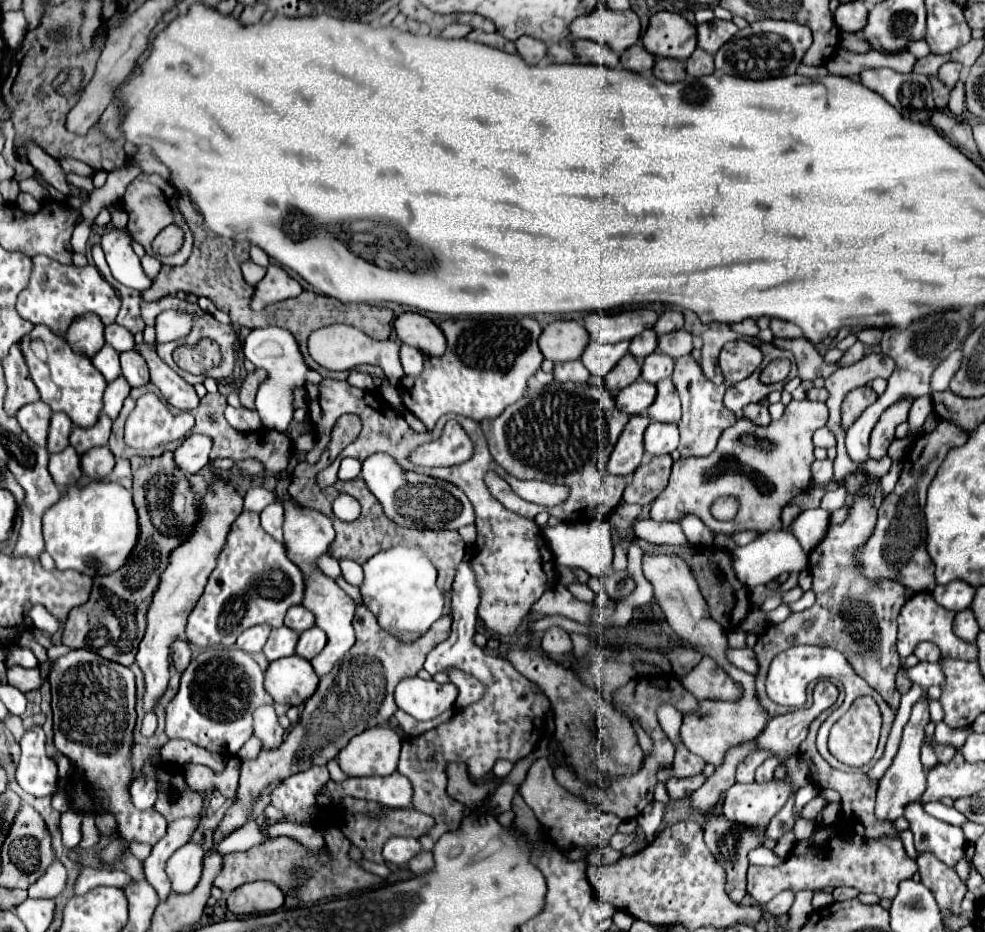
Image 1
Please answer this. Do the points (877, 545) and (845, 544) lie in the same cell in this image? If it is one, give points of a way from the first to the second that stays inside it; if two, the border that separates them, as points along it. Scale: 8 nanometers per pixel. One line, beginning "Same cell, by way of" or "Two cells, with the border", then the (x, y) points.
Two cells, with the border (877, 511), (877, 522), (873, 534), (863, 546), (857, 547), (855, 561), (857, 561), (859, 571), (864, 578), (874, 582), (883, 579), (897, 580)

